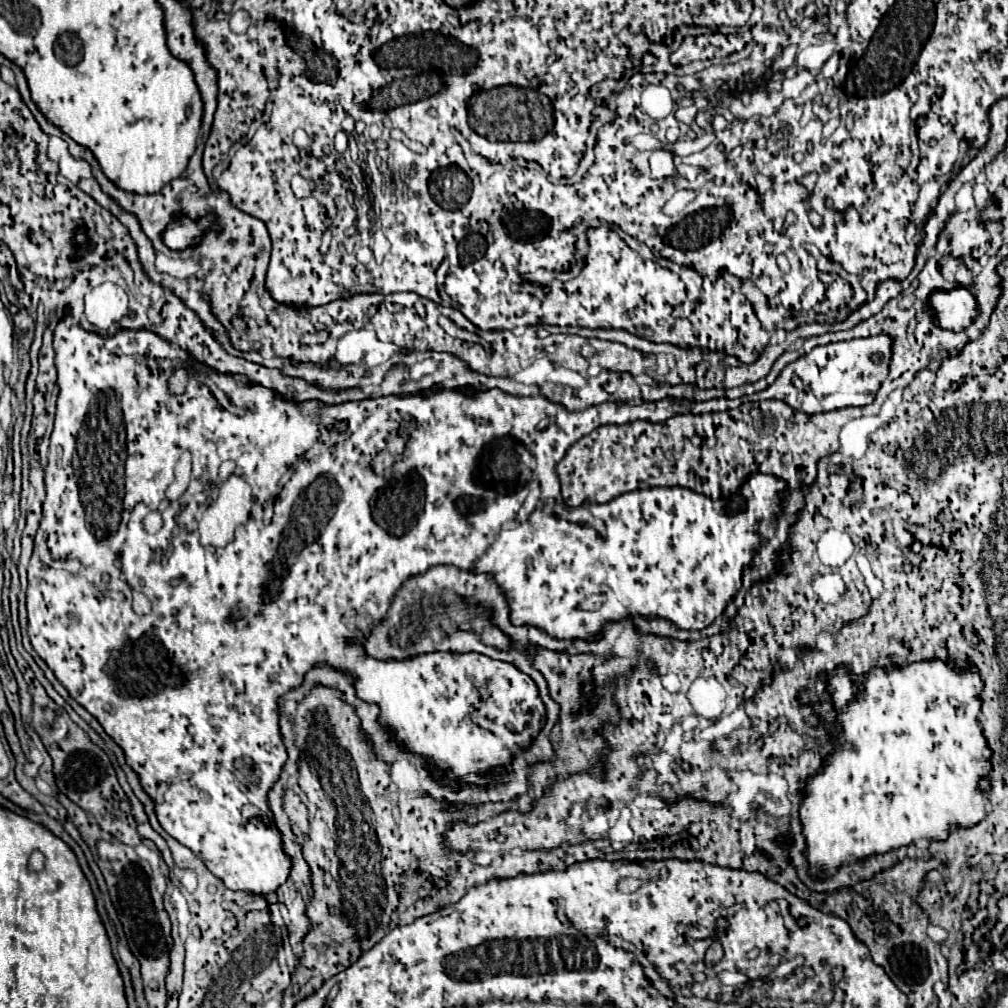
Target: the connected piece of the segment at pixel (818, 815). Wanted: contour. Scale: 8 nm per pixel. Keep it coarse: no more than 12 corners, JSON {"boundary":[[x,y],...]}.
{"boundary":[[825,673],[809,875],[989,813],[981,675]]}

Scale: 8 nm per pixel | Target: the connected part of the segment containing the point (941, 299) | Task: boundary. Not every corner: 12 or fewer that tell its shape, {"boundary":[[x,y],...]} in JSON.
{"boundary":[[963,287],[933,293],[935,323],[961,331],[977,317],[975,297]]}

